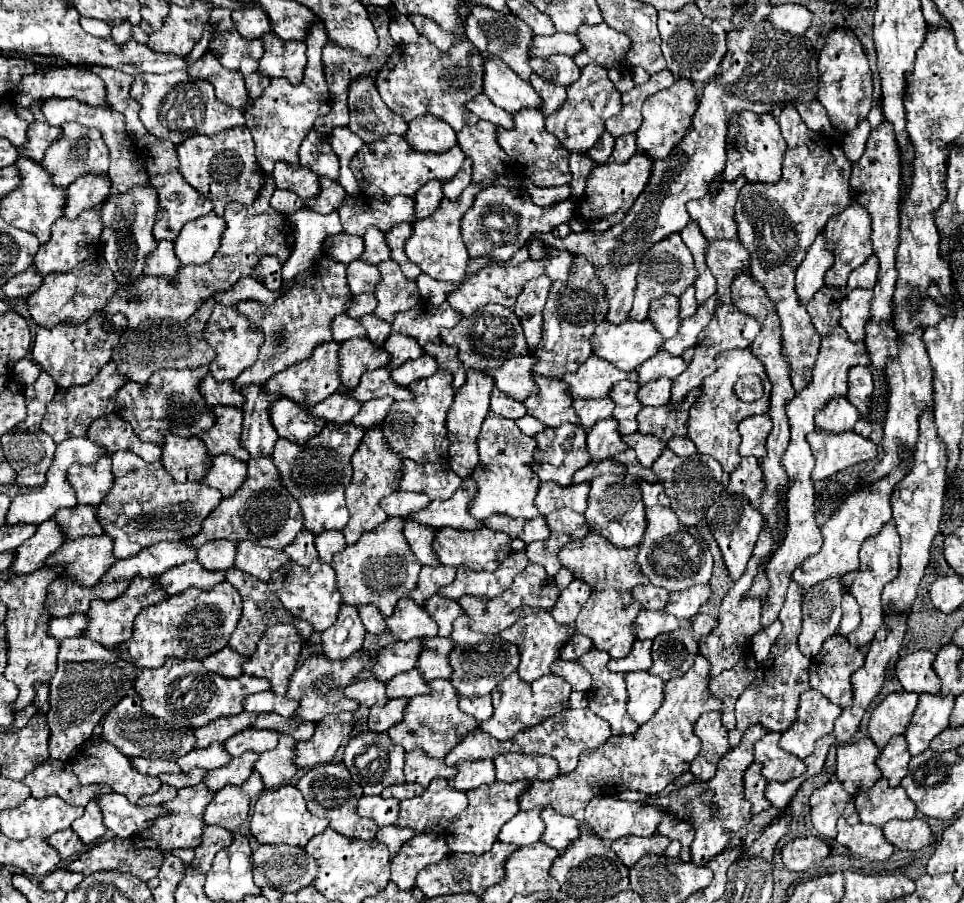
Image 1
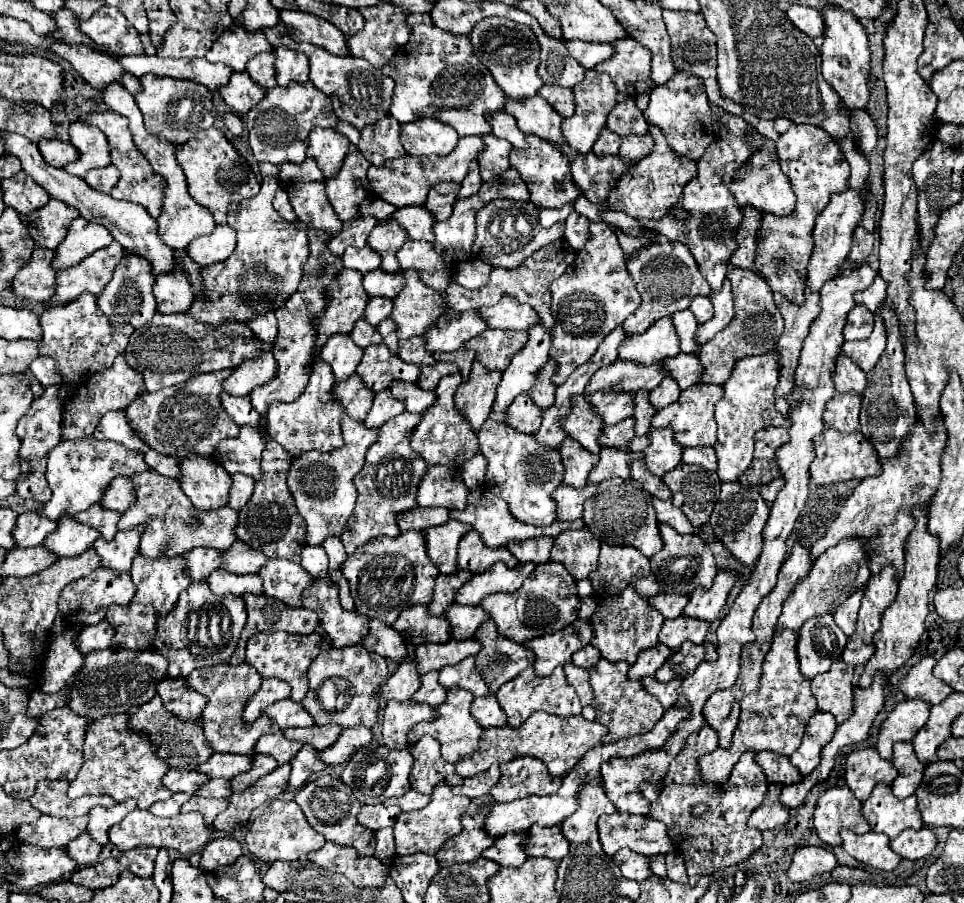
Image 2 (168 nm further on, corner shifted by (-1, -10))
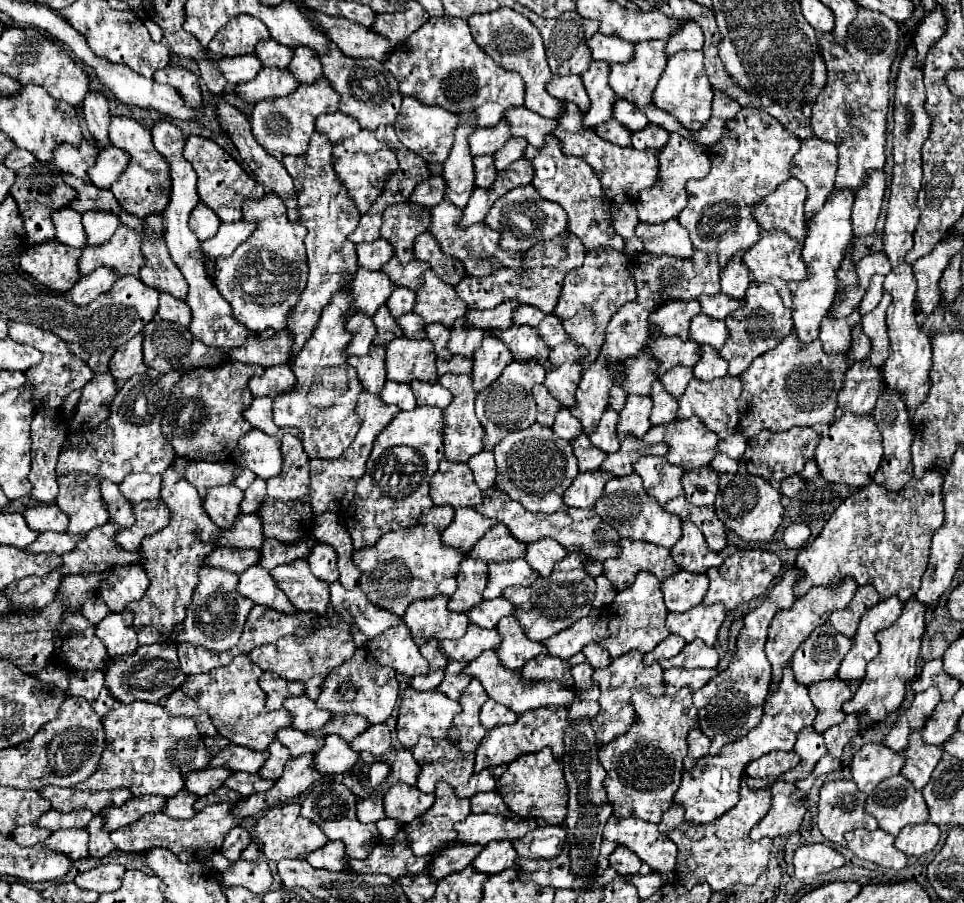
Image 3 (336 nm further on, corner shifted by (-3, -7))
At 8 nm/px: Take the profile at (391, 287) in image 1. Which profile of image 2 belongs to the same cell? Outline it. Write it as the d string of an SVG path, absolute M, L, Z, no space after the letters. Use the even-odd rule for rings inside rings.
M403 270L401 274L405 278L405 288L393 298L393 312L389 318L395 322L399 338L411 338L411 336L419 336L427 332L427 328L447 310L447 304L445 304L443 294L421 284L415 270Z

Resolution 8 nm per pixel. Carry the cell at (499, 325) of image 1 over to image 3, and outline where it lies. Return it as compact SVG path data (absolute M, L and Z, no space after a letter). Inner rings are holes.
M515 325L507 331L493 331L493 333L497 333L497 337L501 337L509 345L509 349L517 361L533 359L533 361L541 363L545 367L545 371L553 369L553 365L549 361L551 347L541 339L537 329L531 329L527 325Z

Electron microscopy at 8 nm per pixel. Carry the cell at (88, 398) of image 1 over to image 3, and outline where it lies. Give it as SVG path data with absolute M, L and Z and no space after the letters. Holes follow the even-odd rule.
M143 333L117 347L115 355L111 357L109 369L113 369L117 389L121 389L121 385L135 373L147 371L147 365L143 363Z

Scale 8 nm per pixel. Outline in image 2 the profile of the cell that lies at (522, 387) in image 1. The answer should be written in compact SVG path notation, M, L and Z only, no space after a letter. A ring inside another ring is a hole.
M549 360L537 374L537 380L533 384L533 388L527 392L529 398L541 408L541 410L547 410L553 406L555 402L555 386L551 384L551 376L555 372L555 360Z

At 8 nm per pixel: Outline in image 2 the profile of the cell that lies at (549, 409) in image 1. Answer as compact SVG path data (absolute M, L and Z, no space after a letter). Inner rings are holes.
M573 396L571 398L571 408L567 412L567 416L563 416L559 420L561 428L567 432L569 438L577 440L585 450L599 454L599 444L597 444L597 436L603 430L603 424L599 424L599 418L591 412L587 398Z

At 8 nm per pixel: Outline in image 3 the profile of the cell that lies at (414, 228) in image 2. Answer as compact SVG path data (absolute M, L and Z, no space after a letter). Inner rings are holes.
M441 201L439 205L431 207L431 213L433 213L433 225L429 227L429 233L433 233L437 237L437 241L441 243L443 251L449 253L451 257L459 259L467 271L467 275L473 275L473 277L487 277L489 273L493 273L495 269L499 267L507 267L507 269L513 269L517 271L519 275L523 273L523 267L525 267L525 261L523 261L523 253L517 253L517 251L507 251L499 245L499 239L501 239L501 233L493 231L487 223L475 223L471 227L465 227L461 229L459 227L459 221L461 221L461 209L455 207L451 201Z

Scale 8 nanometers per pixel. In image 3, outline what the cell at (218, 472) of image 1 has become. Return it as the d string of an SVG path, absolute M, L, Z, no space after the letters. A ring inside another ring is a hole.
M257 479L253 485L245 491L245 499L241 503L243 513L257 513L261 507L261 501L265 499L265 481Z

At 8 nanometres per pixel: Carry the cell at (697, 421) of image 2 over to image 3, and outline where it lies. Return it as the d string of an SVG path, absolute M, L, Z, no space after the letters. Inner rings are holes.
M721 377L717 381L699 381L699 379L691 379L685 393L679 397L679 415L677 419L689 419L693 415L701 417L701 421L705 421L707 429L713 429L721 439L725 439L729 435L729 407L731 407L731 431L737 425L737 413L739 413L739 397L743 391L743 383L739 377Z

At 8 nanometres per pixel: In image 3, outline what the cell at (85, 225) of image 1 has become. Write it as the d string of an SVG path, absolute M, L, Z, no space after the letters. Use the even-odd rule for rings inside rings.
M89 211L83 213L83 227L89 239L89 245L101 245L105 243L121 225L121 219L117 213L111 211Z

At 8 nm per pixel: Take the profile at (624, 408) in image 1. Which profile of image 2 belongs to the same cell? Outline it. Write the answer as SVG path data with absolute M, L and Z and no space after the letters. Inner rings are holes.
M639 390L635 392L635 412L633 412L633 418L635 418L635 436L643 436L651 430L651 416L655 414L655 410L651 408L649 400L647 400L647 392Z

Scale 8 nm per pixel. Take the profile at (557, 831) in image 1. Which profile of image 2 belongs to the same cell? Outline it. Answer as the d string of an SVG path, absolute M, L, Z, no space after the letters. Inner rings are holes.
M533 824L525 850L529 856L547 856L559 862L569 854L569 840L563 836L561 826L543 828L539 824Z

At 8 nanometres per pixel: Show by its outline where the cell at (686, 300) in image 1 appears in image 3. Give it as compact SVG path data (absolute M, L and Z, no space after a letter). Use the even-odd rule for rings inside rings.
M725 293L699 297L699 303L701 303L703 313L713 317L713 319L725 319L735 309L743 309L745 307L745 299L733 299L733 297L725 295Z

